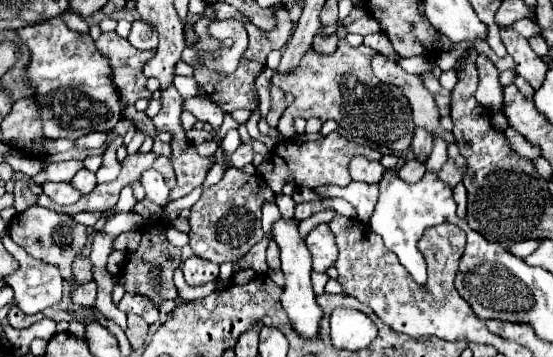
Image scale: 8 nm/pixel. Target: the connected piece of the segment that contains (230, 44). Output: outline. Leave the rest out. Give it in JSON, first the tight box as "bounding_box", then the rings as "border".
{"bounding_box":[202,20,248,74],"border":[[[222,20],[212,22],[210,32],[214,34],[214,40],[220,42],[220,48],[212,54],[206,54],[202,60],[208,68],[230,74],[236,70],[246,46],[248,46],[248,34],[244,30],[244,24],[238,20]]]}

